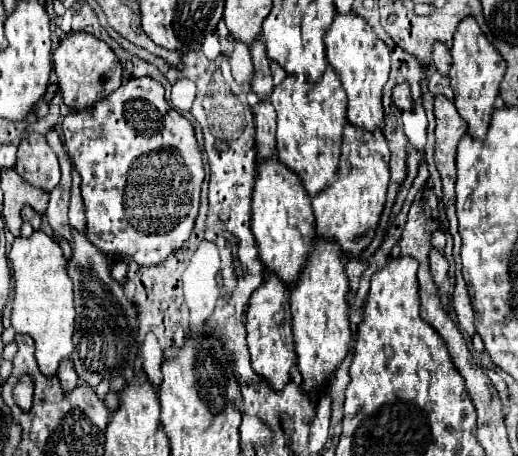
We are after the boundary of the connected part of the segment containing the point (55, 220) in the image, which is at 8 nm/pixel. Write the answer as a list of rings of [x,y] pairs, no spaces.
[[[50,129],[46,133],[46,139],[48,139],[48,145],[56,151],[56,157],[60,161],[60,169],[62,169],[62,179],[50,193],[46,217],[48,217],[48,223],[52,225],[56,237],[66,237],[68,241],[72,241],[70,225],[68,225],[68,199],[70,199],[70,183],[72,183],[70,159],[68,159],[68,153],[64,151],[64,145],[54,129]]]

